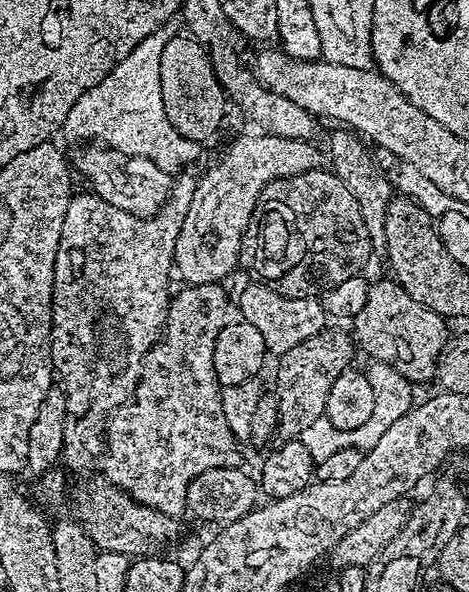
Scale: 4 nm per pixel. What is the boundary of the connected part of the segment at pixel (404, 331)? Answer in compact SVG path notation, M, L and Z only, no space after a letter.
M386 278L376 284L370 283L367 302L355 318L357 332L355 340L370 357L370 361L388 364L398 376L407 378L410 385L425 384L437 375L437 363L441 353L450 343L446 317L435 310L415 302L411 294L397 287L392 279Z

